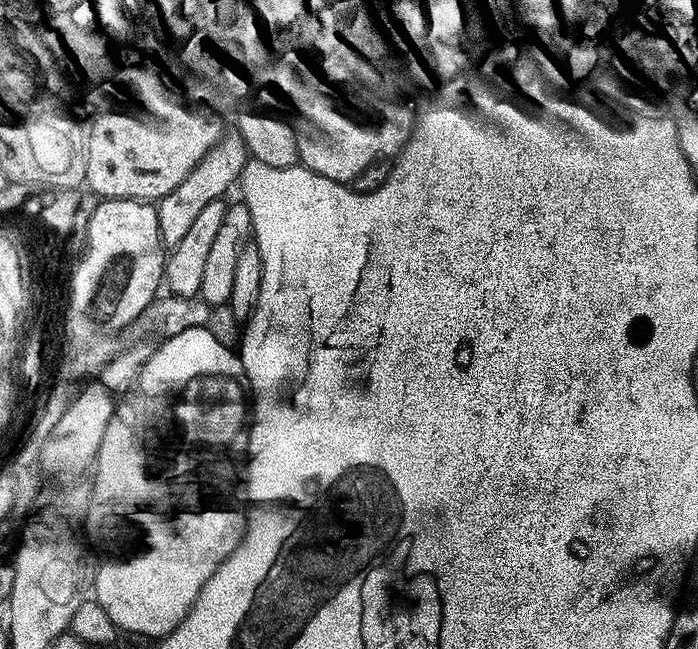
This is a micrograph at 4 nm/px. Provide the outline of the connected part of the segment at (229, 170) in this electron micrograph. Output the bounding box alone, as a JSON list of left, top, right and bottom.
[156,130,250,250]

